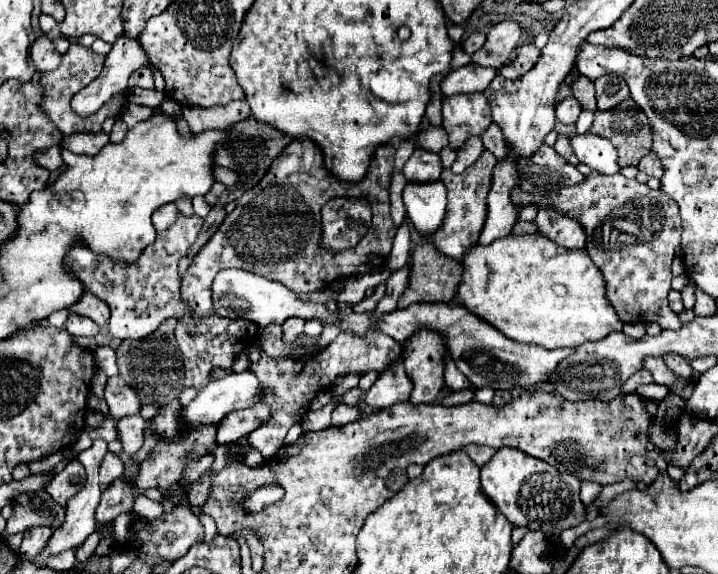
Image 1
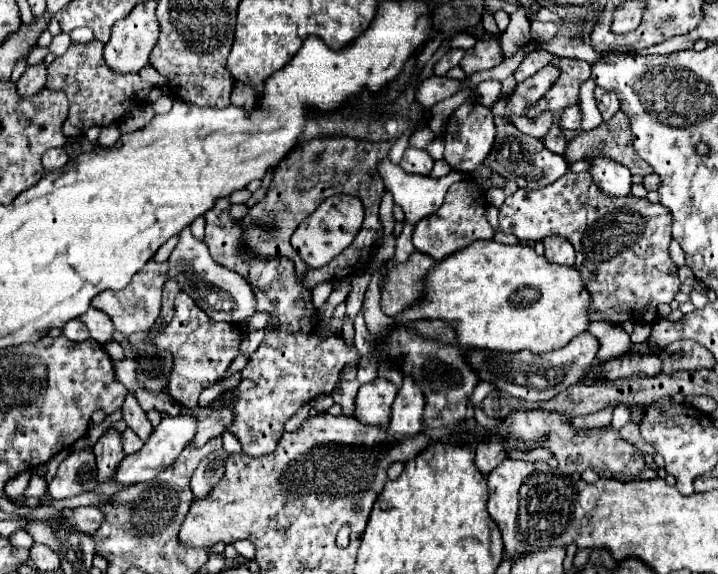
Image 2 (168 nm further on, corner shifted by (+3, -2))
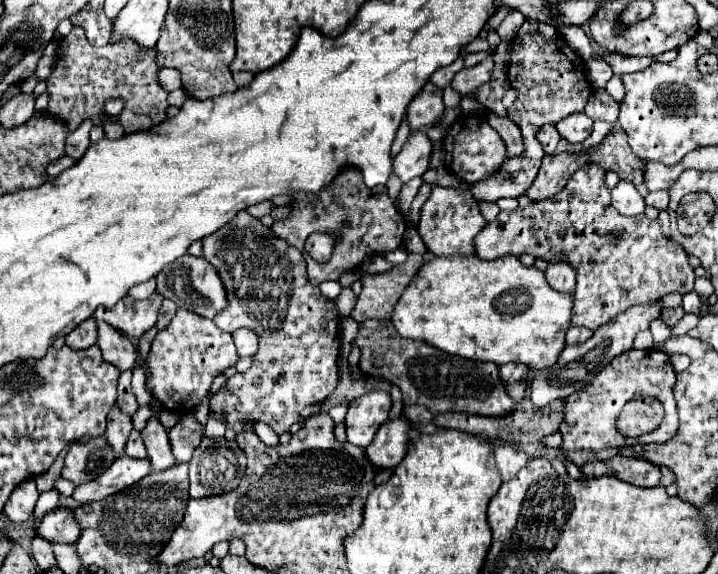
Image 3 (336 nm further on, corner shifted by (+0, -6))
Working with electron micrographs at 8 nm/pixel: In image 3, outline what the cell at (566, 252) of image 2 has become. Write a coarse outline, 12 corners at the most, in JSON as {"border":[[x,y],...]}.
{"border":[[549,262],[545,278],[561,292],[575,290],[575,268]]}

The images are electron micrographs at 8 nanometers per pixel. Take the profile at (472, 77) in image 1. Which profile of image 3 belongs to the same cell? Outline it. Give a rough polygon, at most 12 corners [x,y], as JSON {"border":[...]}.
{"border":[[427,82],[407,108],[411,130],[435,124],[443,92]]}

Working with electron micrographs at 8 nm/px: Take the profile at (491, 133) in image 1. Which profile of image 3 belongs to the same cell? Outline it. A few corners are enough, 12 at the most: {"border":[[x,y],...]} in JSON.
{"border":[[497,114],[487,122],[499,132],[507,146],[507,158],[525,152],[519,126]]}

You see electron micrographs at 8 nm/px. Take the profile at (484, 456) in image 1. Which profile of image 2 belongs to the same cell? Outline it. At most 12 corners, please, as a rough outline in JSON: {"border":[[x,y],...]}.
{"border":[[500,442],[476,448],[474,462],[484,476],[508,454]]}

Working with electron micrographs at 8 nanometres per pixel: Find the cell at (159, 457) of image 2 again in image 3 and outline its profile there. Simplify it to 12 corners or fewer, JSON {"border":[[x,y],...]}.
{"border":[[123,454],[91,484],[75,488],[81,504],[135,484],[151,472],[149,458]]}

